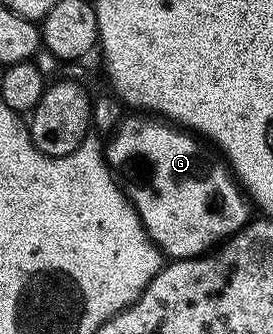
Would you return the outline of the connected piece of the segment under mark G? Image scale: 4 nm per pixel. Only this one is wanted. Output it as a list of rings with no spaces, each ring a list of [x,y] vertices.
[[[129,114],[108,137],[105,161],[113,169],[133,209],[141,215],[149,239],[173,260],[204,256],[214,246],[236,236],[251,219],[251,201],[237,183],[230,167],[208,143],[186,130],[153,114]]]

